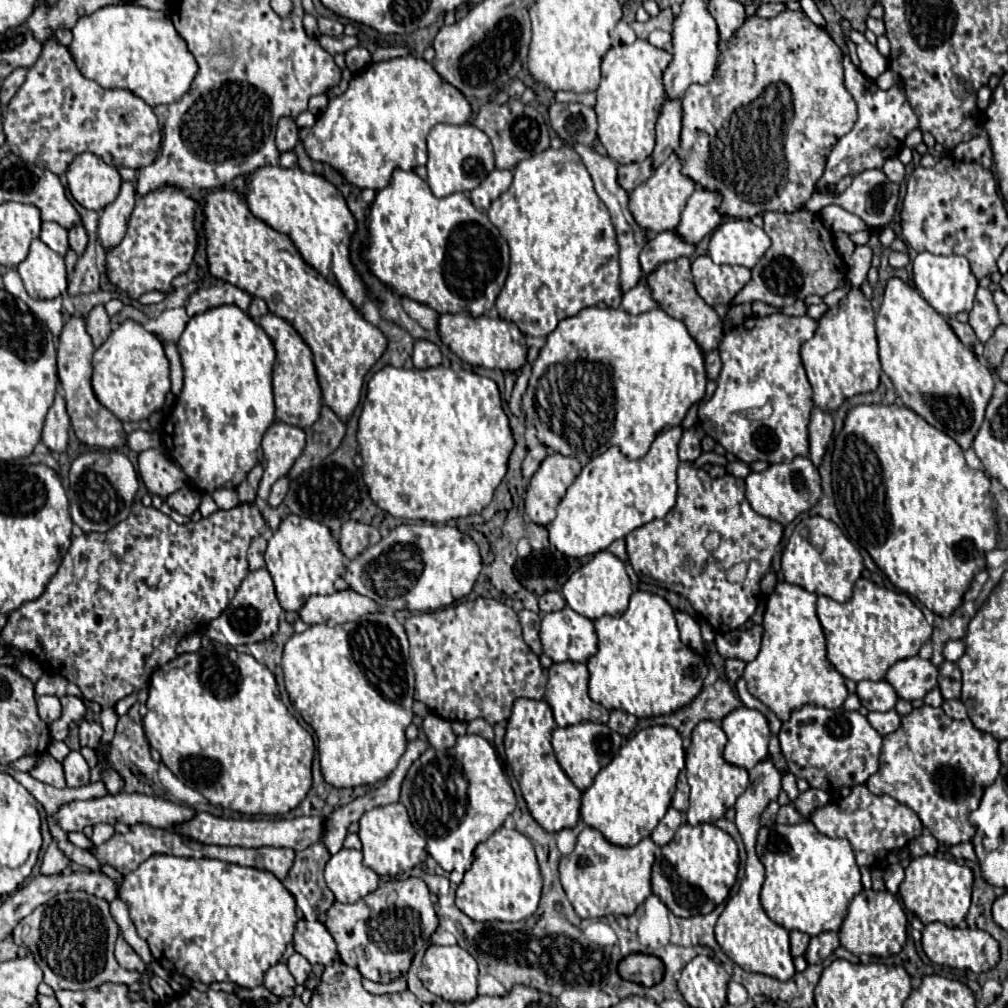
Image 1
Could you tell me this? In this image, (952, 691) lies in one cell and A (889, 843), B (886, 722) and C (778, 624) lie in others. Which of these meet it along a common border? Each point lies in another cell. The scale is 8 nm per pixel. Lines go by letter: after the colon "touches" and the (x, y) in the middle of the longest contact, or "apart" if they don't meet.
A: apart
B: apart
C: apart

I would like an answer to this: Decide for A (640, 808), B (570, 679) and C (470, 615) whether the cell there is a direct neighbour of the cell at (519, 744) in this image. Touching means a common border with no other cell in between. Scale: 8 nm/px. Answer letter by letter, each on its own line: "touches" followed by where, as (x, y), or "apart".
A: touches (579, 807)
B: touches (551, 710)
C: touches (521, 697)

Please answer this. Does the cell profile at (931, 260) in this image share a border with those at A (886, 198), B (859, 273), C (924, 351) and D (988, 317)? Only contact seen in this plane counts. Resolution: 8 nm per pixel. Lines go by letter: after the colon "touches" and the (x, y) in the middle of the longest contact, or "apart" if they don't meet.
A: apart
B: apart
C: touches (920, 294)
D: touches (974, 298)

